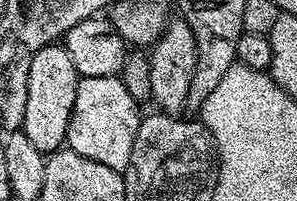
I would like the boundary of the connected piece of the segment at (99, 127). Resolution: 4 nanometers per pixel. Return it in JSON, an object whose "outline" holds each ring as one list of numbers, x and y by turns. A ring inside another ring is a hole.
{"outline":[[117,76,81,78,68,126,67,150,124,172,130,165,130,149,134,149,134,137,142,118,136,107,138,101,126,93,126,85]]}

